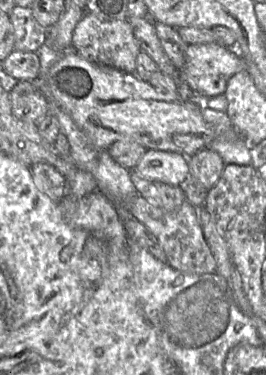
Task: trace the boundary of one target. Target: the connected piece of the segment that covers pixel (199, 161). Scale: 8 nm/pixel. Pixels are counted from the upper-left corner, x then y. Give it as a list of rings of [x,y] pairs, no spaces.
[[[202,149],[188,159],[190,175],[206,189],[211,189],[219,180],[225,167],[221,156],[212,149]]]

